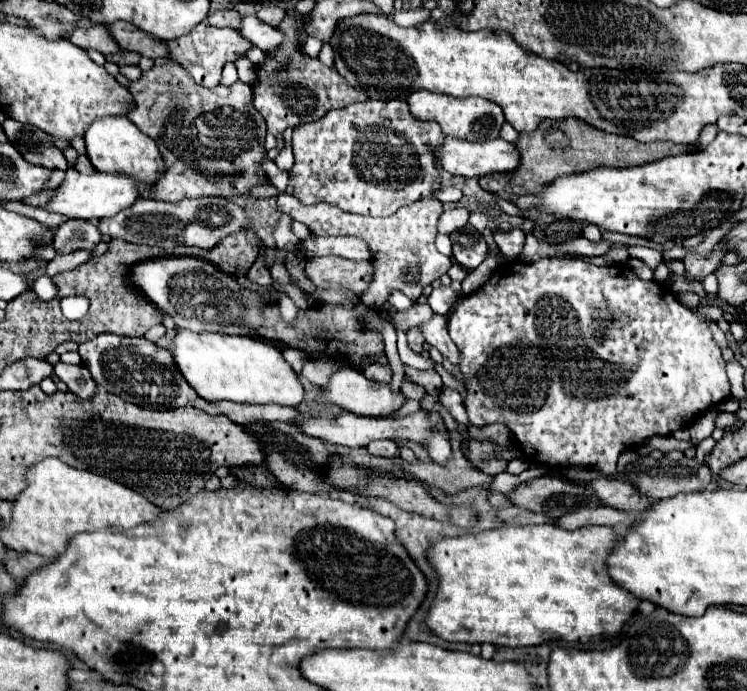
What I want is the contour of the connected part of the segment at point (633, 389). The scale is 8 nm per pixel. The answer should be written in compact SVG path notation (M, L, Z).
M544 257L536 263L520 263L520 261L502 263L498 271L494 271L494 277L490 277L490 281L486 281L486 285L478 289L478 293L466 295L456 303L448 319L448 329L452 341L460 349L460 359L456 367L460 369L462 379L466 383L464 407L468 413L468 425L474 427L486 427L494 423L506 425L524 457L536 465L592 467L598 463L600 473L612 479L616 477L616 463L622 451L642 445L648 437L672 435L682 427L690 427L692 421L696 421L696 417L700 417L702 413L706 413L708 409L730 397L730 381L724 371L724 357L720 353L720 347L712 339L708 323L696 317L688 307L680 305L670 289L666 289L656 281L642 281L632 273L632 269L622 265L596 267L584 261L558 261L550 257Z

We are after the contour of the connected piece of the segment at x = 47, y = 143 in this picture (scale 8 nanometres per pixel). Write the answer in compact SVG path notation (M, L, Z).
M10 117L4 119L2 129L10 143L20 151L20 155L32 163L32 165L42 165L48 169L66 169L68 163L62 155L62 151L50 141L50 137L34 127L34 125L22 125Z

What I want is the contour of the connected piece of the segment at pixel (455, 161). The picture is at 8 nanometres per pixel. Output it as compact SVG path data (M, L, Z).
M446 137L436 149L436 161L452 175L482 177L488 173L504 173L518 167L520 155L516 147L504 139L494 141L462 141Z

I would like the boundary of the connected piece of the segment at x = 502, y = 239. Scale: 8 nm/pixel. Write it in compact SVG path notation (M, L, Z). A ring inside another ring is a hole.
M496 229L494 239L496 239L496 243L504 255L516 259L522 251L522 245L524 245L524 231L522 229L510 229L510 231Z

